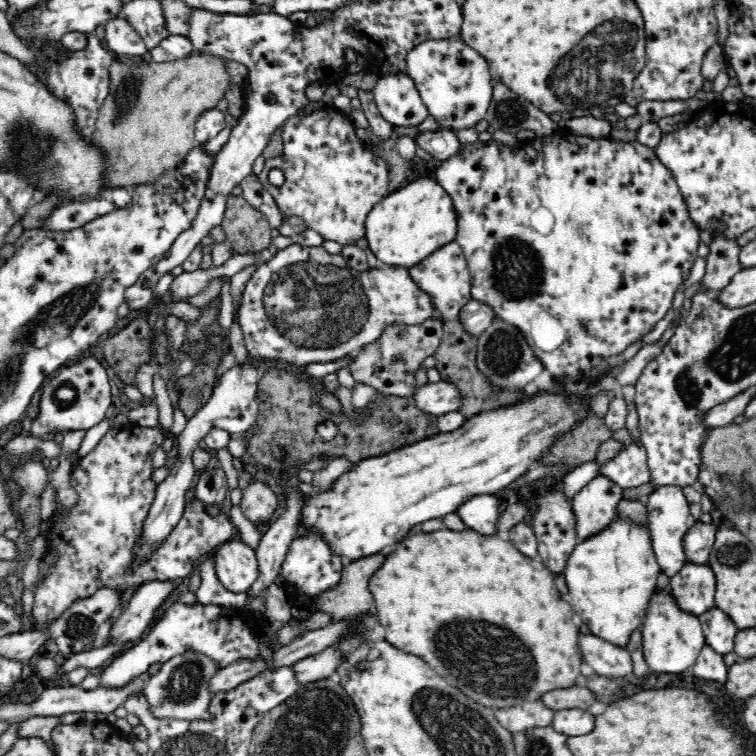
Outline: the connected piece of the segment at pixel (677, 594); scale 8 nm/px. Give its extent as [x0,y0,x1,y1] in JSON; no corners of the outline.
[670,564,715,616]

